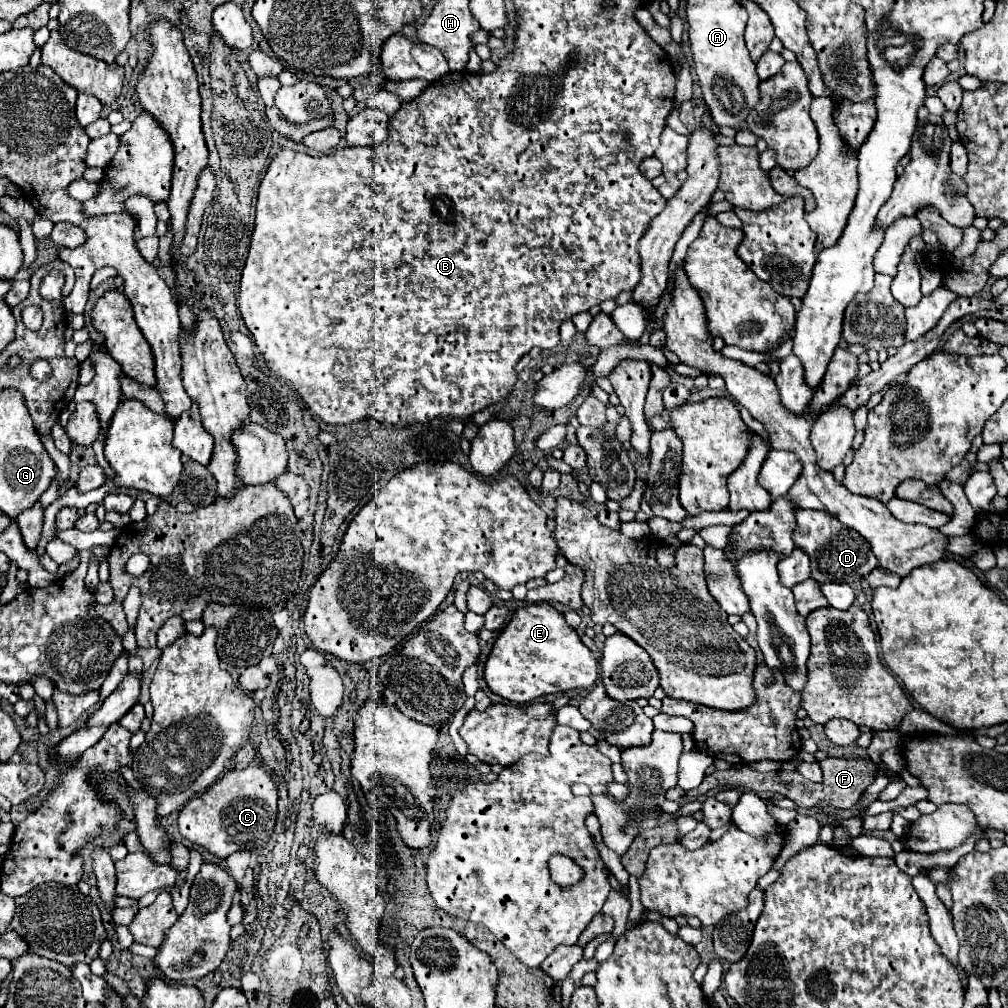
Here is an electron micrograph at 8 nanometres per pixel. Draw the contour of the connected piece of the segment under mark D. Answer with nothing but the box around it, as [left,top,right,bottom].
[794,510,878,584]

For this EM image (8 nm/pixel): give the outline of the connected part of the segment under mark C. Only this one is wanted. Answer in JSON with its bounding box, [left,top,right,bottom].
[178,766,278,858]

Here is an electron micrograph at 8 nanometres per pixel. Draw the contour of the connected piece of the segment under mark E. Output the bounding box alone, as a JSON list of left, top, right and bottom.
[484,604,598,704]

